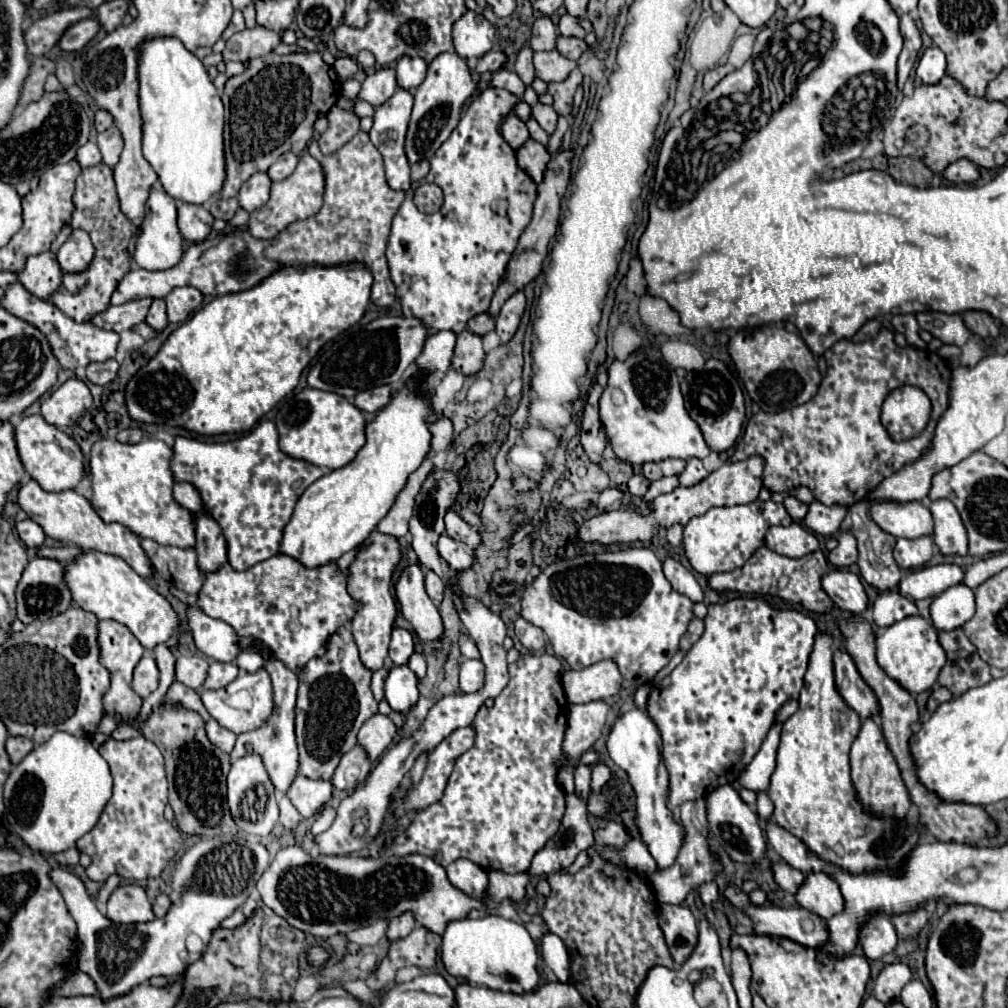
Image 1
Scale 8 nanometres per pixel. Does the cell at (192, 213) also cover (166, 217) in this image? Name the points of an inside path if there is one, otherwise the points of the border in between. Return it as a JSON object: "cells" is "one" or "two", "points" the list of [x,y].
{"cells":"two","points":[[178,204],[178,228],[180,228],[180,232],[182,233],[182,236],[185,238],[186,243]]}

